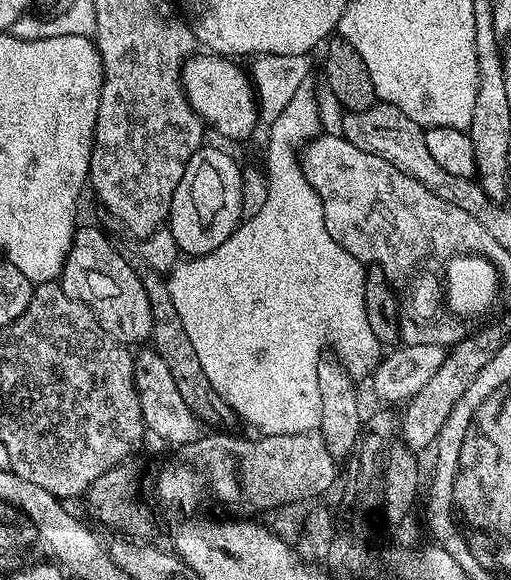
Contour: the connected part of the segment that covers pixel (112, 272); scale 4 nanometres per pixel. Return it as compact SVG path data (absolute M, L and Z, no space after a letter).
M79 225L74 231L74 239L70 245L70 251L66 262L62 266L60 275L62 291L68 296L78 298L92 311L100 328L111 334L117 342L131 344L130 342L145 343L152 332L152 308L148 305L148 295L144 293L144 284L140 284L140 276L136 276L134 269L130 267L130 258L122 255L112 243L106 239L102 230L94 226Z

